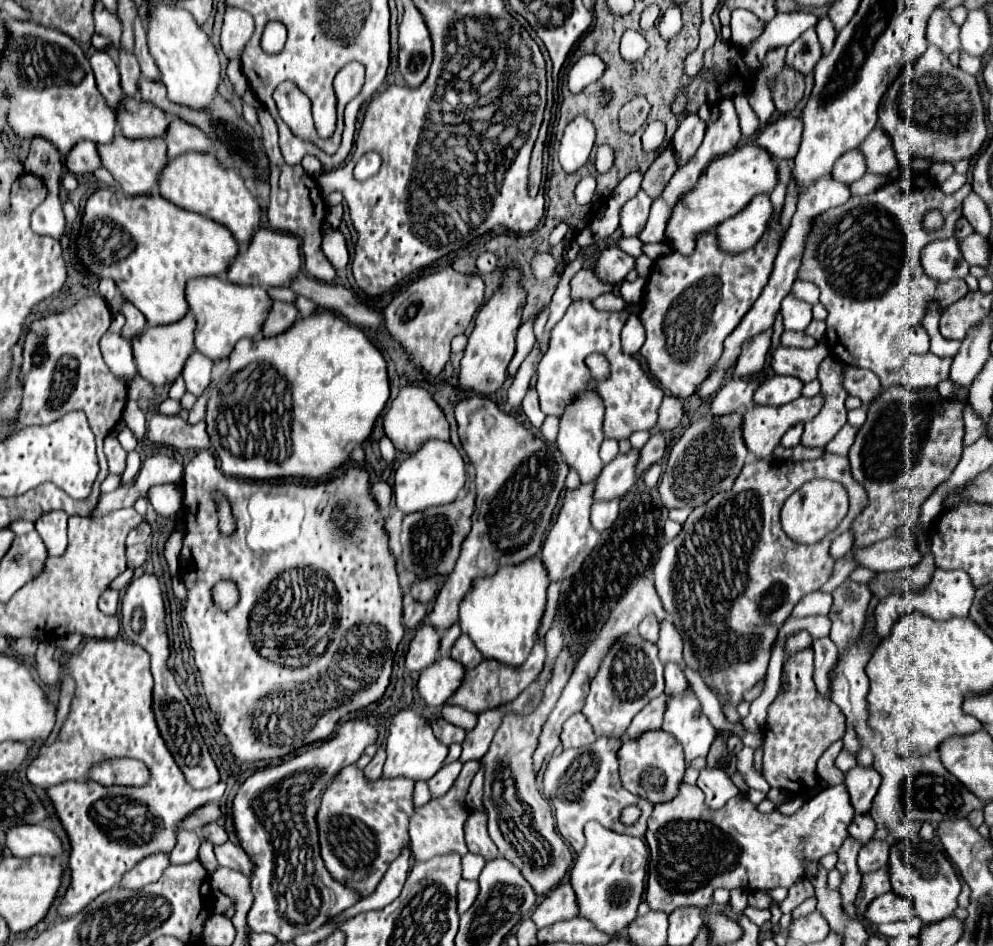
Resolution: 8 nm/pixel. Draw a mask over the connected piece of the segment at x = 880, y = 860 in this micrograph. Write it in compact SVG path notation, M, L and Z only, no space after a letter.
M871 841L859 851L859 857L857 857L859 873L865 875L865 873L873 873L873 871L887 867L887 859L889 859L889 843Z

